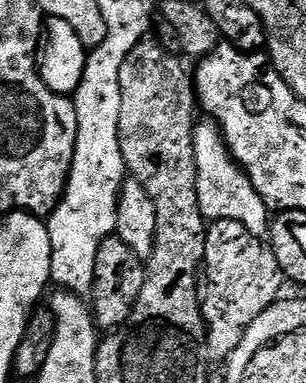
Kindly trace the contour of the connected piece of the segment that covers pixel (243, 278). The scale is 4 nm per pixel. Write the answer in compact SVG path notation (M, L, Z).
M218 220L208 226L202 278L200 314L208 332L208 357L220 364L238 348L238 340L242 340L246 328L278 301L286 279L271 245L264 238L255 238L234 220Z

